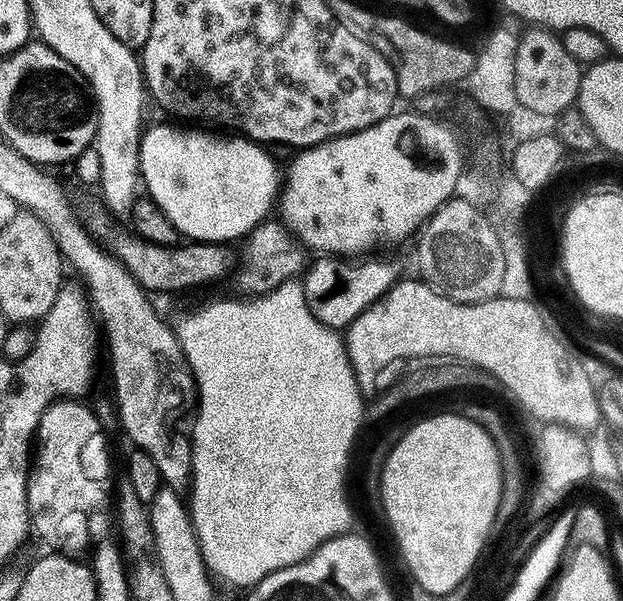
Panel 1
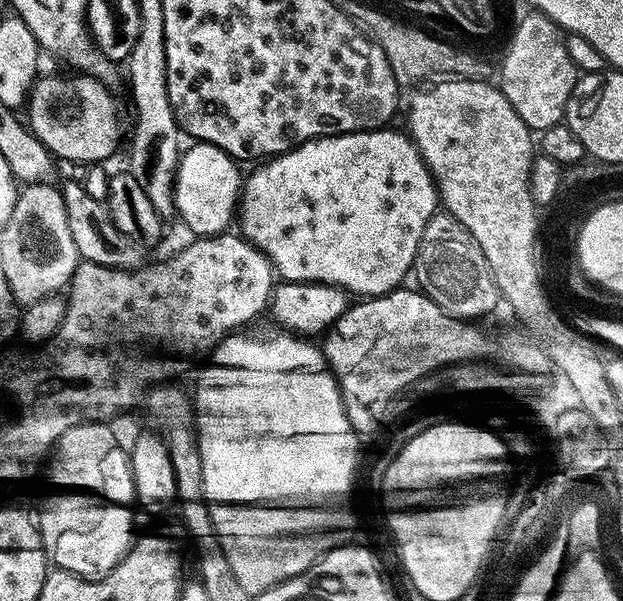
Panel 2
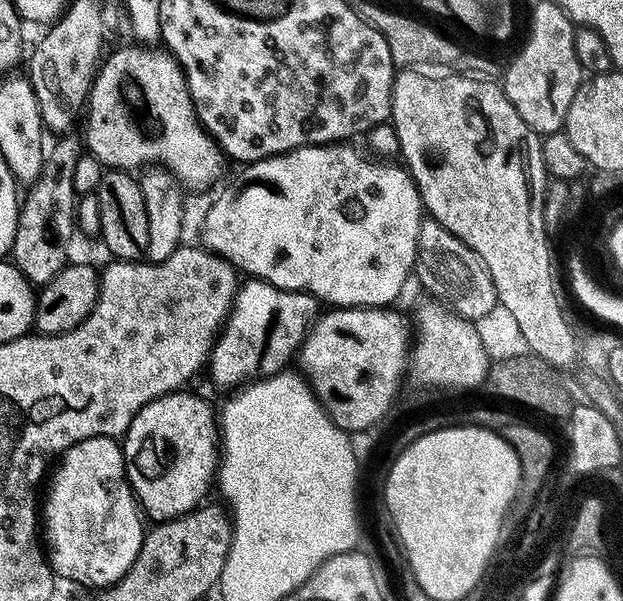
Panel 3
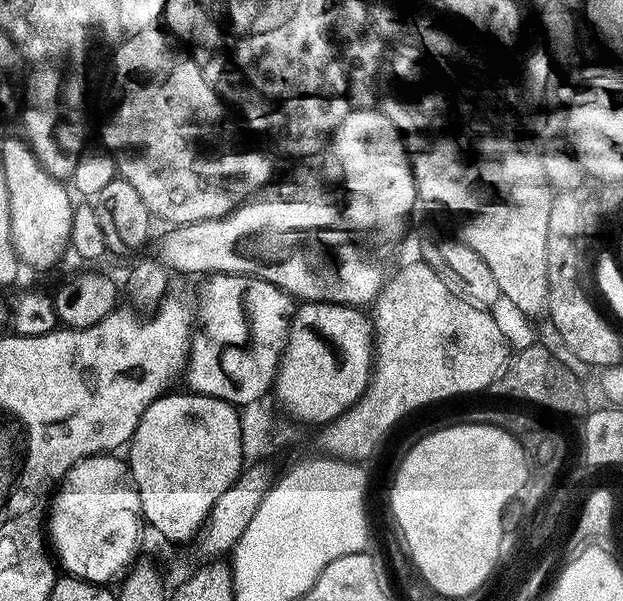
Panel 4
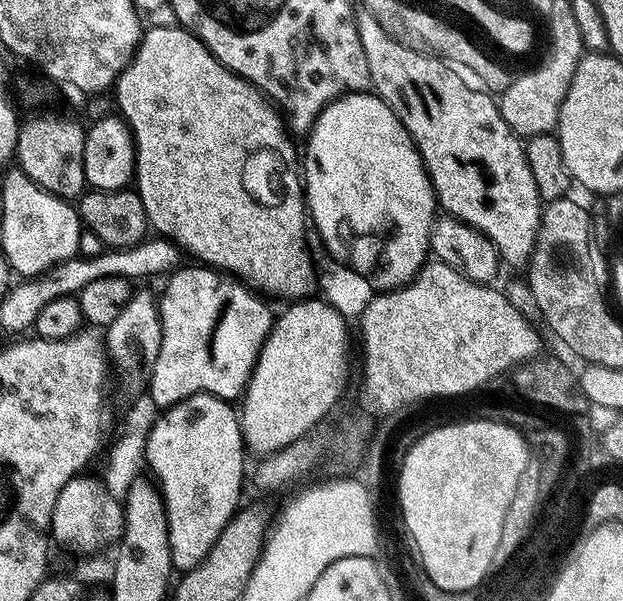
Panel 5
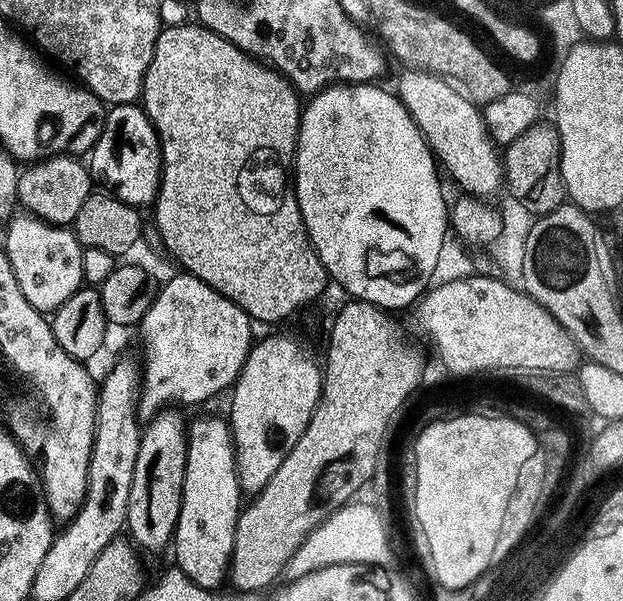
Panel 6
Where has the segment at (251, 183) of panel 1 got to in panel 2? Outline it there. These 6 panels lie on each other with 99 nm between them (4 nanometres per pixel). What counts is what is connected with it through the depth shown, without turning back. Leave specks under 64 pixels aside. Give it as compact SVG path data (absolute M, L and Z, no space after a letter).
M199 142L185 147L175 166L172 193L176 199L176 212L184 224L197 237L214 236L233 223L238 212L238 201L242 191L241 165L218 146Z

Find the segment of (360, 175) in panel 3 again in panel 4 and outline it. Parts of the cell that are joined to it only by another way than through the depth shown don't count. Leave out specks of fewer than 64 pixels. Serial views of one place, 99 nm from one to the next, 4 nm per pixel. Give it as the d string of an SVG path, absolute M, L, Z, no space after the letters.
M300 172L296 180L288 180L285 184L273 183L272 192L265 191L263 194L257 194L245 200L230 214L202 222L169 227L168 233L161 238L160 245L154 252L155 259L164 264L172 274L176 272L188 274L229 272L239 276L259 276L260 279L278 286L300 302L371 305L384 286L386 272L383 272L351 240L353 237L349 229L342 226L341 205L337 201L336 204L332 201L331 194L320 185L321 177L317 176L311 176L308 172Z

